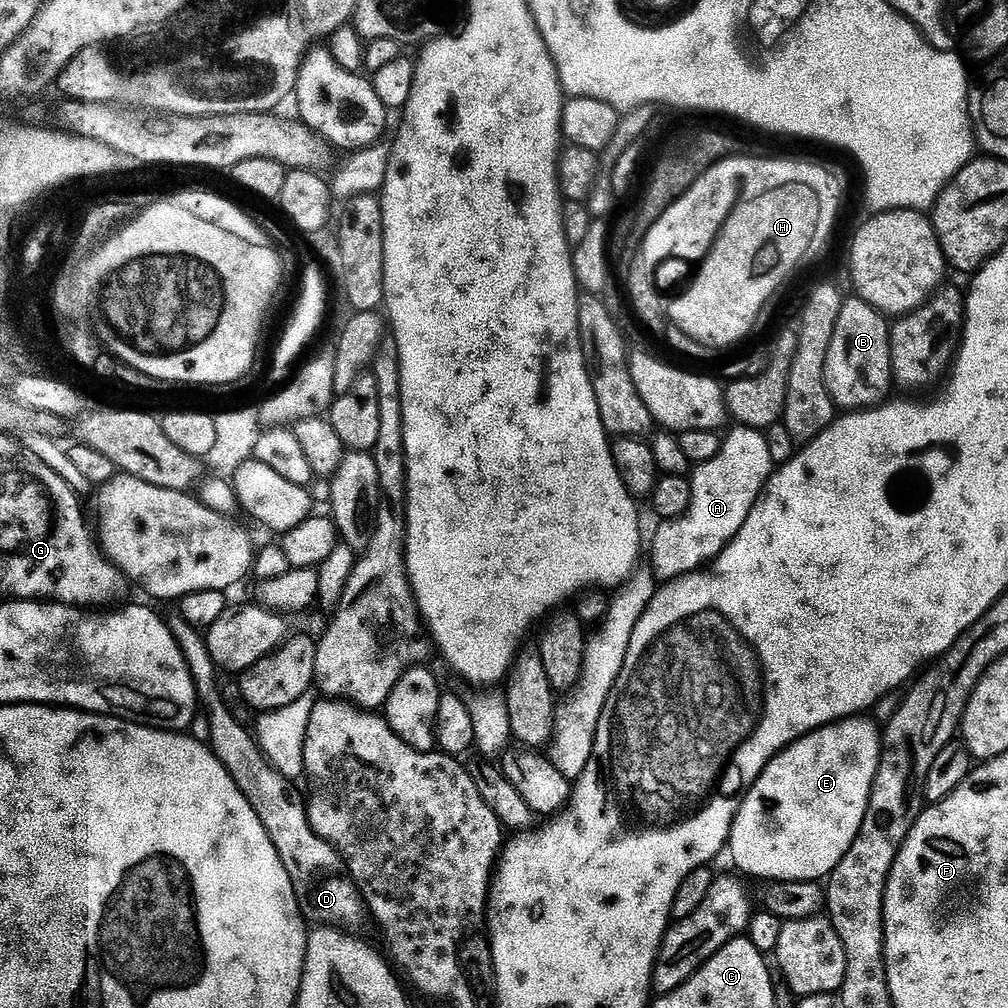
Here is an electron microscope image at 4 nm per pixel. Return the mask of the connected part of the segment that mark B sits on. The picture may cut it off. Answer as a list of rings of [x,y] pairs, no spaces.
[[[845,299],[840,306],[838,323],[834,325],[834,338],[830,338],[830,350],[826,354],[826,390],[837,409],[848,414],[879,408],[889,399],[888,391],[894,388],[892,355],[890,354],[890,324],[884,313],[865,300]]]

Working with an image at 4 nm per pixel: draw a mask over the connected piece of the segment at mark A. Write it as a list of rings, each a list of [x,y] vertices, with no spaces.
[[[733,427],[729,436],[723,437],[718,454],[710,458],[710,462],[695,465],[691,473],[692,498],[690,510],[679,520],[660,520],[657,523],[656,533],[652,536],[652,565],[650,571],[657,581],[671,582],[680,576],[687,576],[716,559],[725,546],[742,530],[750,510],[754,510],[755,503],[764,492],[768,481],[772,479],[774,465],[770,458],[770,450],[766,447],[764,432],[758,428]]]

